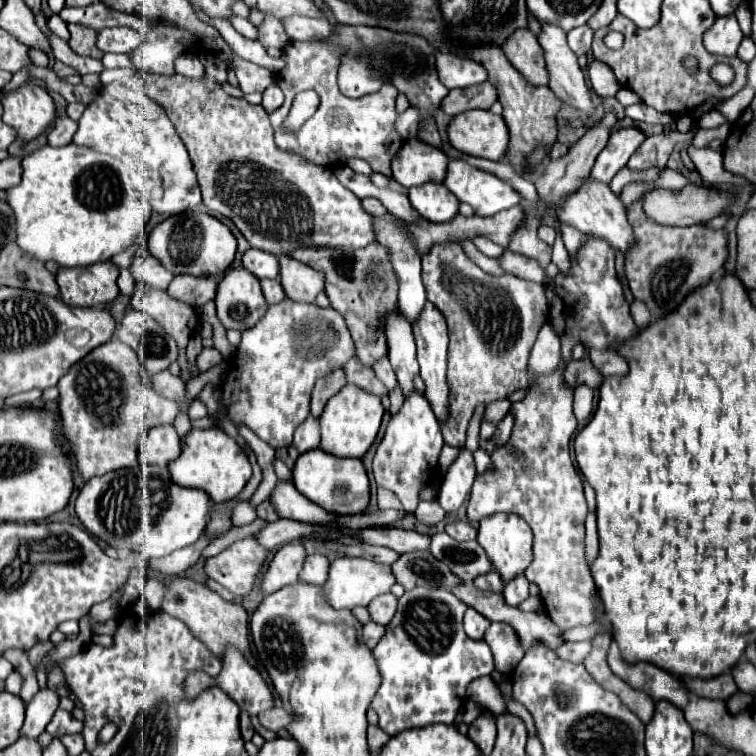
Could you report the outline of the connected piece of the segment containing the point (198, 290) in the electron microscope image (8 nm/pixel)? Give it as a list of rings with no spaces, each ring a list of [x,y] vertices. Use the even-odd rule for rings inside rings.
[[[178,275],[168,287],[172,297],[178,297],[194,307],[200,307],[214,299],[218,281],[216,277],[194,277],[194,275]]]

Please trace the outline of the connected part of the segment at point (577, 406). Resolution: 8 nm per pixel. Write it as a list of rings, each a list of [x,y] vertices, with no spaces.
[[[578,385],[574,389],[574,415],[578,421],[586,421],[592,413],[592,397],[594,391],[588,385]]]

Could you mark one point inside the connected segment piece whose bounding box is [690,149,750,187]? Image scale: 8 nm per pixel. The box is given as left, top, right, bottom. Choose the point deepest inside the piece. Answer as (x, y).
(709, 163)

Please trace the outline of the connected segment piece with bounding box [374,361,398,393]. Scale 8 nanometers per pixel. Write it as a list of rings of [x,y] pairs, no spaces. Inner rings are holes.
[[[382,361],[382,363],[374,365],[374,373],[376,373],[376,377],[386,385],[388,393],[392,393],[392,391],[398,387],[396,375],[394,375],[394,371],[392,371],[392,367],[390,367],[390,363],[388,363],[388,361]]]

